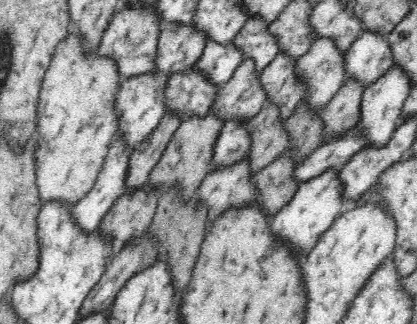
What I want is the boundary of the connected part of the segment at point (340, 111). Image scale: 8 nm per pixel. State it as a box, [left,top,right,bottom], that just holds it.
[323,76,365,140]

